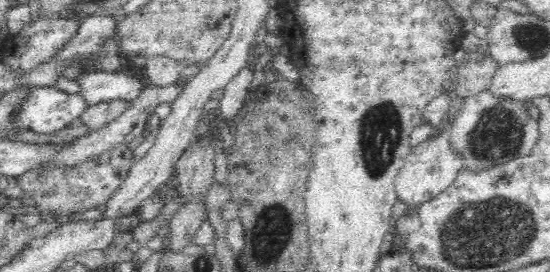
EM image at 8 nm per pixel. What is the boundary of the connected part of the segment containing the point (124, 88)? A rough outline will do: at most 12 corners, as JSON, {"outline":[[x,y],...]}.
{"outline":[[89,69],[75,77],[87,104],[135,99],[141,81],[123,72]]}

